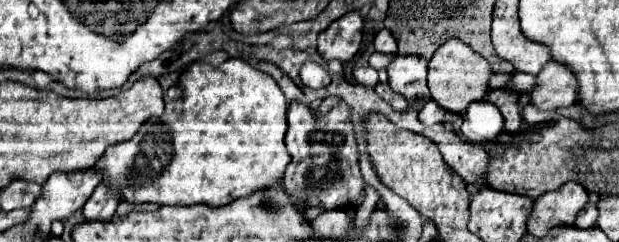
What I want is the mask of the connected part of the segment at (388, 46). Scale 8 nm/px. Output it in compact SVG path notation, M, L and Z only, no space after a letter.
M385 28L377 32L373 46L375 46L377 52L397 52L397 40L395 40L393 34L391 34L389 30L385 30Z

